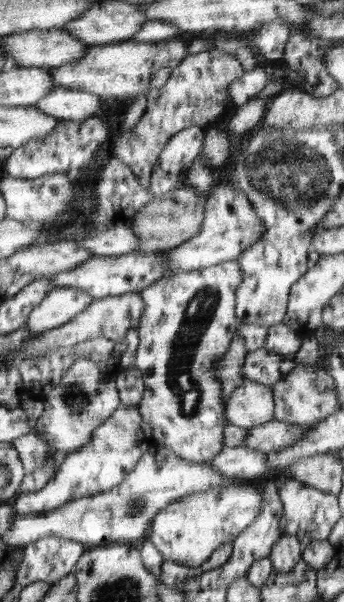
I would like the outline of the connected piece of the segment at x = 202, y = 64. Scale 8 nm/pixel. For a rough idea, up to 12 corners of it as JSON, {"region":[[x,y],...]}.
{"region":[[228,51],[188,54],[111,153],[147,186],[172,137],[234,107]]}

